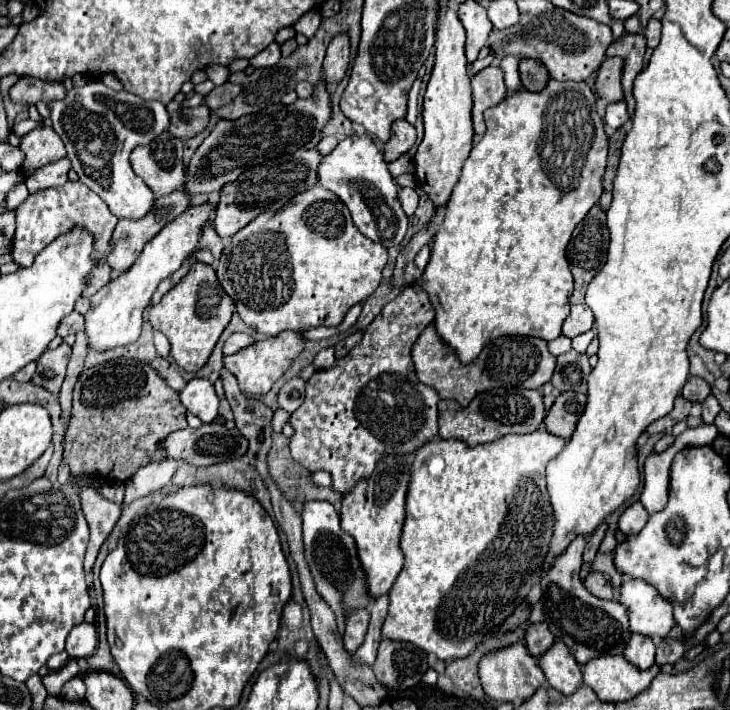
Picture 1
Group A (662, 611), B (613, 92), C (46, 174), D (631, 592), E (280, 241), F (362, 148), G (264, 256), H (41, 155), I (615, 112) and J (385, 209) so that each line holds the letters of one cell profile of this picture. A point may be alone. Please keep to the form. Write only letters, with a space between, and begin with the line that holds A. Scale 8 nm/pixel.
A D
B
C
E G
F J
H
I

